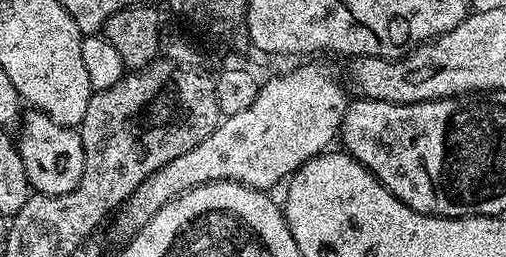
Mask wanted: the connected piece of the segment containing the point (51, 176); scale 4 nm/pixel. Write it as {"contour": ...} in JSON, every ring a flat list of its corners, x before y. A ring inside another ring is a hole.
{"contour":[[30,110,21,117,16,143,30,187,37,195,59,196,80,186,80,178,84,174,84,146,77,127,63,128,44,113]]}

